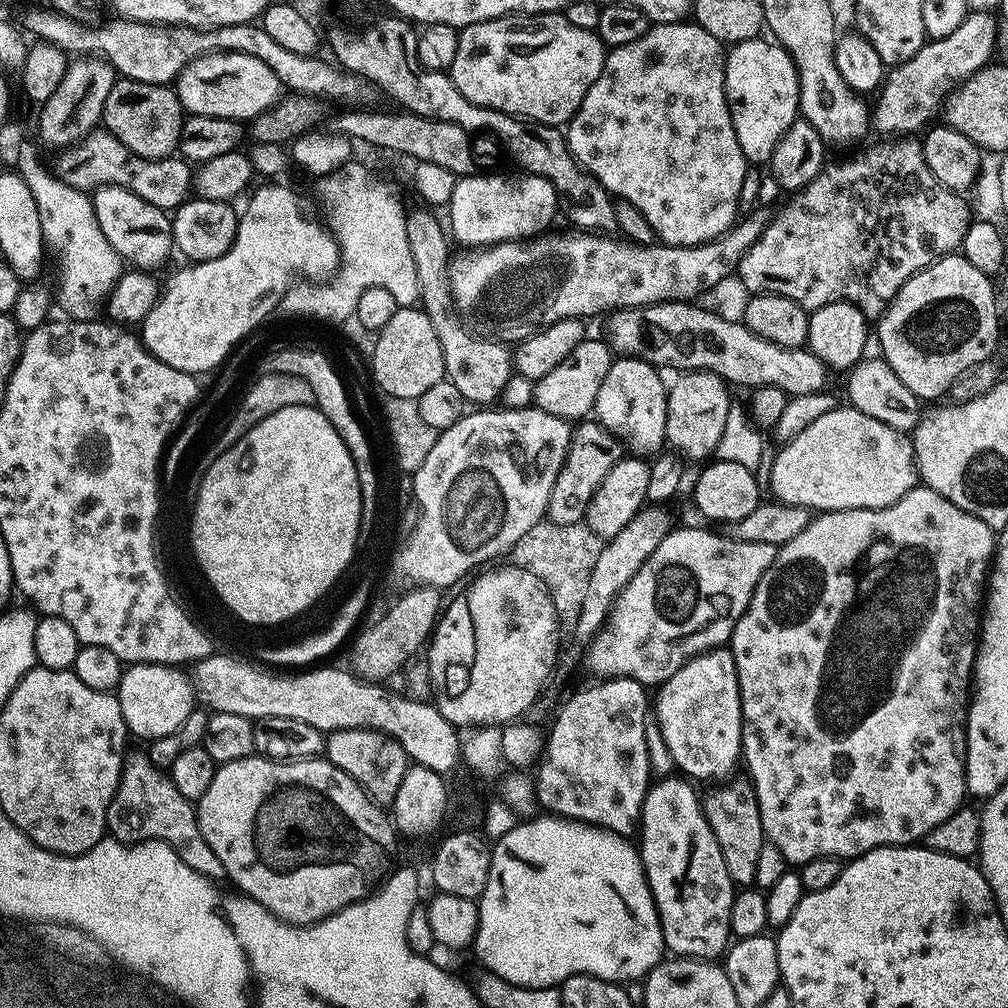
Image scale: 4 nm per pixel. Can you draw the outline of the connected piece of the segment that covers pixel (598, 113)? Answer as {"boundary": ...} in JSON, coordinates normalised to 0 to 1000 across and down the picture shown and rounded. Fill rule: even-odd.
{"boundary":[[[672,22],[669,24],[648,23],[633,42],[621,42],[621,46],[606,49],[599,57],[597,73],[585,85],[581,97],[577,97],[575,108],[567,114],[562,124],[562,138],[567,156],[575,162],[582,174],[588,175],[604,192],[614,196],[620,202],[627,202],[639,213],[641,220],[649,224],[652,235],[660,243],[691,243],[698,242],[712,234],[716,234],[732,218],[732,188],[736,188],[736,177],[744,166],[736,153],[736,145],[732,141],[732,133],[728,133],[726,114],[722,108],[722,98],[718,88],[719,45],[715,44],[708,34],[700,34],[696,26],[688,22]]]}

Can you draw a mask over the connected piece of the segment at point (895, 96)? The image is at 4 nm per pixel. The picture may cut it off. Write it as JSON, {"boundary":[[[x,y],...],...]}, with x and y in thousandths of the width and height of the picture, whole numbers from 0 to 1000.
{"boundary":[[[963,11],[946,34],[938,34],[938,38],[930,40],[922,39],[907,58],[888,64],[880,72],[868,96],[869,108],[866,106],[863,111],[864,130],[869,130],[875,135],[873,137],[897,137],[924,124],[925,114],[932,107],[934,110],[938,96],[945,90],[944,79],[955,81],[981,63],[980,58],[988,46],[988,28],[989,17],[983,11]]]}

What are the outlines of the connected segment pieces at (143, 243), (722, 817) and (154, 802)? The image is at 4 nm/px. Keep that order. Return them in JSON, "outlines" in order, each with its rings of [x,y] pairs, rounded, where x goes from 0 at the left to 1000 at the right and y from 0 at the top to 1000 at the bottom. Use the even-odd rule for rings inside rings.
{"outlines":[[[[100,183],[90,195],[101,232],[105,232],[109,244],[113,244],[115,251],[124,259],[132,258],[135,264],[155,262],[166,254],[167,249],[172,249],[171,219],[164,207],[149,204],[149,200],[116,183]]],[[[741,773],[732,774],[725,778],[719,779],[720,782],[708,787],[707,790],[701,791],[699,789],[697,791],[698,811],[704,823],[708,823],[708,831],[712,831],[712,843],[716,843],[716,855],[720,855],[720,867],[724,867],[727,878],[746,879],[749,878],[752,867],[752,847],[756,847],[756,839],[760,836],[756,808],[752,804],[750,785],[746,783],[746,779]]],[[[128,749],[123,759],[123,766],[119,769],[119,779],[107,801],[107,820],[110,832],[119,834],[120,837],[138,837],[140,833],[164,833],[171,842],[196,867],[200,867],[211,875],[223,872],[220,855],[216,855],[216,847],[208,843],[204,831],[200,831],[200,823],[194,814],[194,803],[191,795],[181,788],[177,788],[177,780],[173,780],[170,769],[164,768],[160,763],[148,757],[146,749]]]]}

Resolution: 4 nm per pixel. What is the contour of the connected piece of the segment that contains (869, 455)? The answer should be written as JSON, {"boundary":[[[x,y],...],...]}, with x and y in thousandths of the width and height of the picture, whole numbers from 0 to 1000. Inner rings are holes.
{"boundary":[[[830,403],[823,407],[822,410],[817,410],[811,418],[805,419],[798,427],[786,437],[781,438],[777,441],[775,448],[771,450],[770,457],[766,460],[766,488],[771,497],[775,500],[791,500],[792,502],[800,502],[814,508],[834,508],[835,506],[843,506],[844,504],[878,504],[887,498],[891,498],[900,490],[904,484],[910,483],[911,480],[911,465],[909,463],[909,446],[905,443],[905,438],[900,432],[892,429],[880,422],[879,419],[872,418],[870,415],[865,415],[859,410],[855,410],[846,403]]]}

